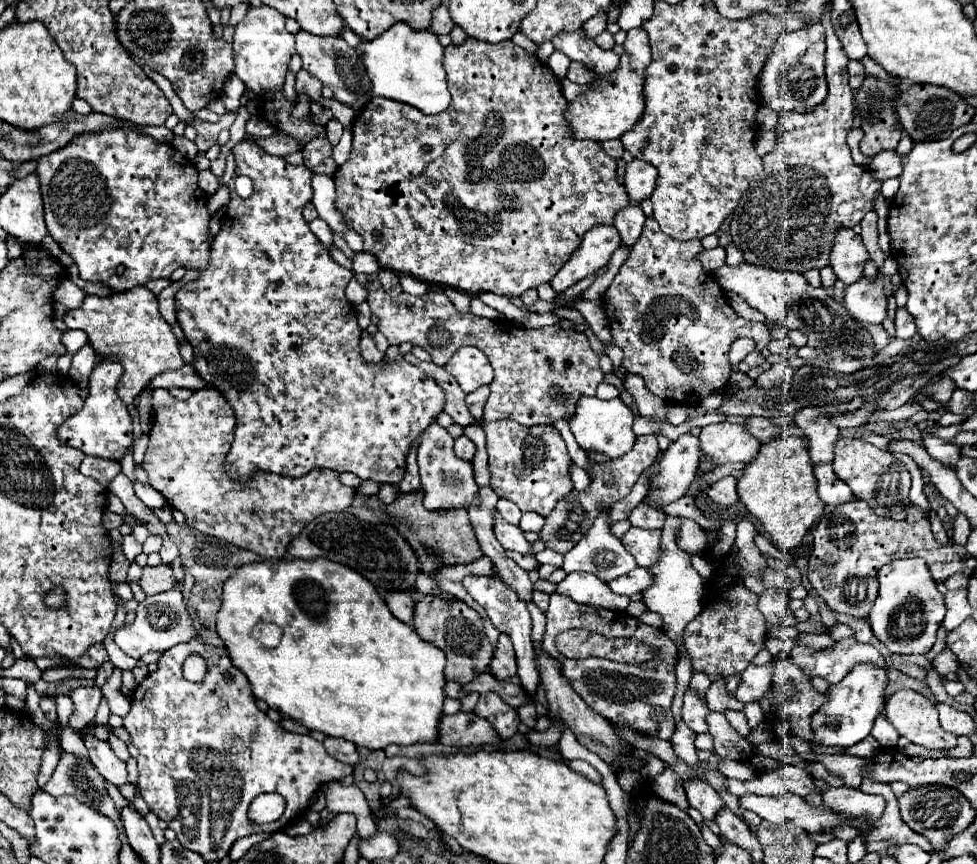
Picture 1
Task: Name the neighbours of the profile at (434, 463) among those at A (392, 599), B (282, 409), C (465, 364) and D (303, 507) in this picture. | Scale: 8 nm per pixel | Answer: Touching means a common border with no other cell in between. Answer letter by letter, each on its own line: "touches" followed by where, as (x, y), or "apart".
A: apart
B: touches (424, 431)
C: apart
D: apart

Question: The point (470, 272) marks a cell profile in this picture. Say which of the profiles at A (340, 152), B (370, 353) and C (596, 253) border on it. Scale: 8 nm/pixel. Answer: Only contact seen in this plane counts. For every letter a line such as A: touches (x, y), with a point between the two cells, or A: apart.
A: touches (351, 149)
B: apart
C: touches (578, 247)

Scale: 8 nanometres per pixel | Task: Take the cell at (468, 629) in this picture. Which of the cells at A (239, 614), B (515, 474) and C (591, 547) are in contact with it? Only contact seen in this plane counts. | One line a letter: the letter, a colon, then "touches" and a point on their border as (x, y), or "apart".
A: touches (435, 647)
B: apart
C: apart

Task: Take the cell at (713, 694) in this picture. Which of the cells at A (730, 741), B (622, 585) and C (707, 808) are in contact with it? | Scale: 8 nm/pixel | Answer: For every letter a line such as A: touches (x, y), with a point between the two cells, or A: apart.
A: touches (715, 711)
B: apart
C: apart

